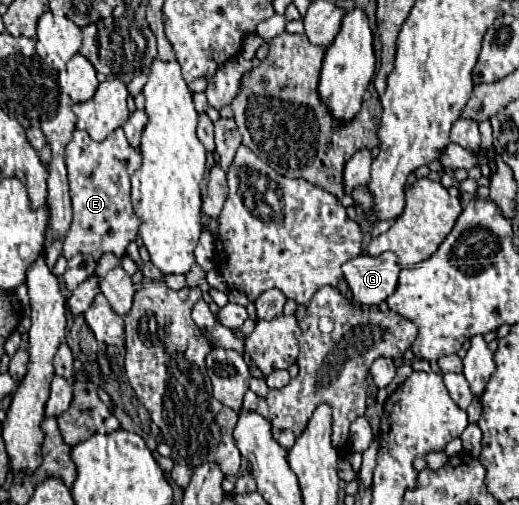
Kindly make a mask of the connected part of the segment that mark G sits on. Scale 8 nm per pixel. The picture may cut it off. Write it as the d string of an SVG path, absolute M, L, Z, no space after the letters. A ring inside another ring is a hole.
M394 252L376 258L360 254L342 266L344 278L352 290L352 298L360 304L380 304L394 294L400 276L400 264Z

